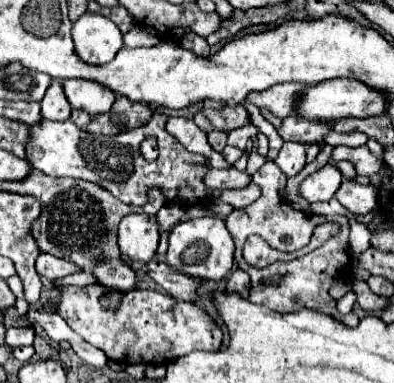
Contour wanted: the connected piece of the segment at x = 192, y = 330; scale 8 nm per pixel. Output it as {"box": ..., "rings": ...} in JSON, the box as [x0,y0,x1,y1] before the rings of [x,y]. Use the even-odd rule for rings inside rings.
{"box":[56,285,222,363],"rings":[[[102,285],[60,287],[56,313],[62,315],[84,341],[104,351],[106,357],[116,363],[170,363],[194,349],[218,351],[222,345],[220,327],[200,307],[192,303],[176,301],[174,297],[160,295],[156,291],[134,289],[122,295],[118,309],[110,311],[110,307],[104,307],[100,303],[100,295],[106,295],[106,291],[108,287]]]}

